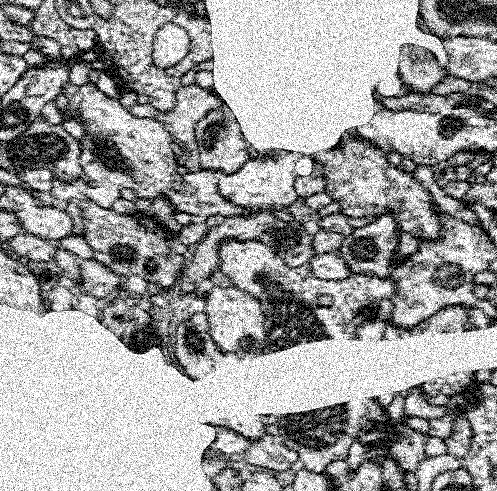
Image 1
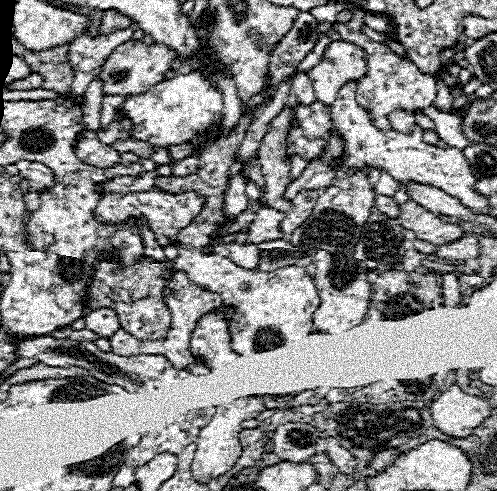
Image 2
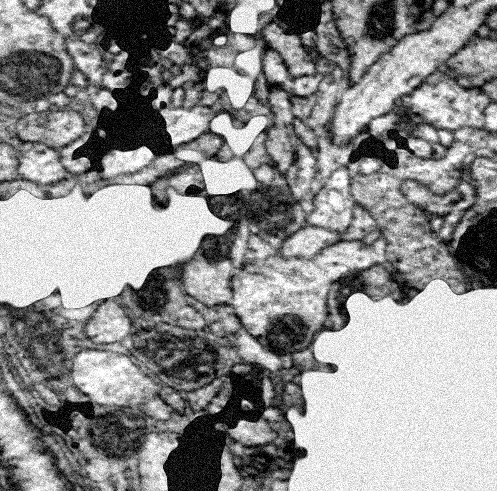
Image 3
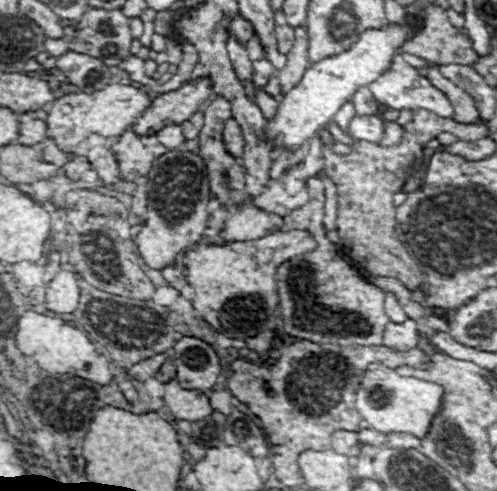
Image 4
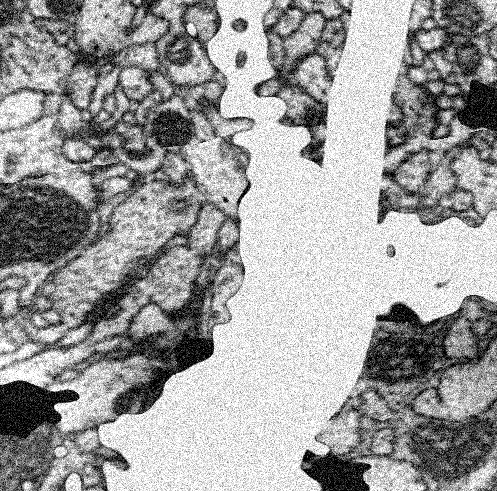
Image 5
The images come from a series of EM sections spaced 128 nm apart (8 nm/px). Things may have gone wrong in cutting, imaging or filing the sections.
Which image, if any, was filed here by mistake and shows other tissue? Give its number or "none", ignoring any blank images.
none

